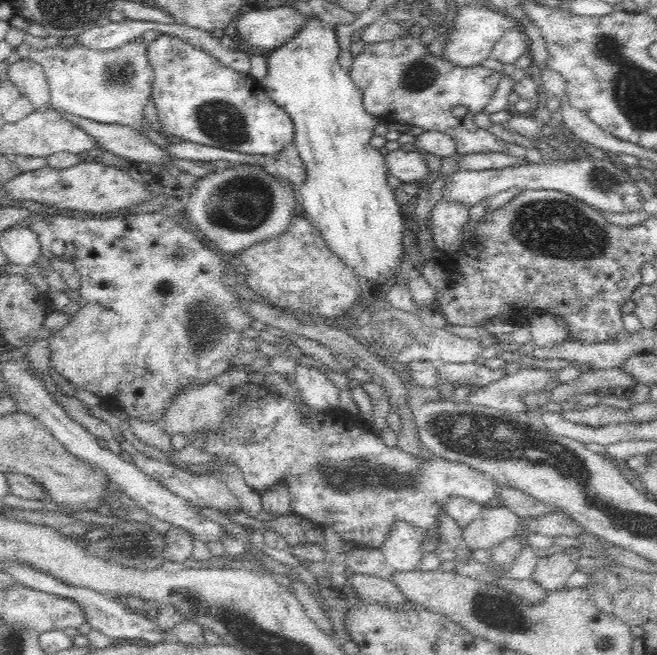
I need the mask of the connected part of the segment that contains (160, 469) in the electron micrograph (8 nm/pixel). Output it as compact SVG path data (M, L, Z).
M129 436L120 442L124 456L129 458L134 464L143 470L148 476L151 476L156 482L159 482L164 488L170 492L177 494L180 498L184 497L190 504L194 506L210 506L222 511L225 515L232 514L241 510L240 501L232 494L232 491L226 487L226 483L218 480L218 477L213 472L198 473L194 475L191 471L181 470L178 466L162 463L151 457L146 457L134 447L134 440Z

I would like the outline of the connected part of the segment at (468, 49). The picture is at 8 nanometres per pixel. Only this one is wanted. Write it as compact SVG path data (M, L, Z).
M467 4L457 10L456 16L451 17L453 23L449 28L443 58L457 64L458 66L476 66L482 60L490 57L494 45L504 36L508 29L516 26L515 22L509 17L504 16L496 10L490 10L487 7L475 8Z

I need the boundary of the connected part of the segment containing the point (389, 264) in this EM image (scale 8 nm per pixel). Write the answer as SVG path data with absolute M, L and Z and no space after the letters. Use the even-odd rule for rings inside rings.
M310 17L300 32L297 32L288 42L280 45L276 50L267 53L267 74L260 81L260 84L264 92L272 98L272 101L278 107L288 113L288 116L292 119L292 123L294 123L294 133L296 134L294 134L293 146L296 147L296 151L298 151L298 155L300 155L300 159L306 168L306 175L308 175L306 182L297 190L298 194L302 197L303 207L305 208L308 219L319 230L320 236L324 239L328 249L336 257L340 258L360 280L365 281L367 286L374 288L378 292L381 286L385 286L386 288L385 283L394 278L394 274L399 271L399 267L401 266L401 258L404 252L402 234L405 217L402 213L402 207L396 203L393 190L388 186L385 157L380 154L379 150L376 150L370 145L370 140L374 135L376 126L382 125L383 121L380 118L371 116L364 109L362 91L353 83L349 71L344 70L339 65L339 52L340 43L338 42L336 31L324 25L324 22L319 17Z

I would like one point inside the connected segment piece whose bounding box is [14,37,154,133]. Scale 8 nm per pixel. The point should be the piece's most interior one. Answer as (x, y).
(107, 87)

